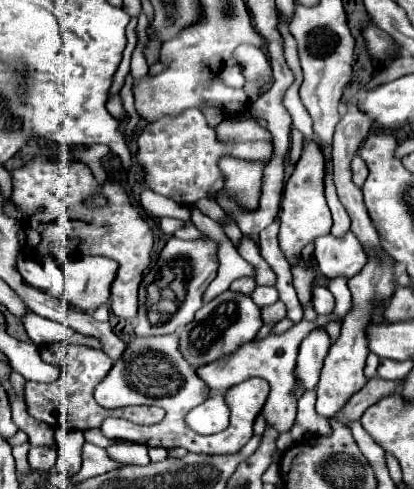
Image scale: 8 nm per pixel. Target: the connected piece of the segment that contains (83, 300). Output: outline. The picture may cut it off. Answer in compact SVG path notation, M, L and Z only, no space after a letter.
M79 257L65 265L67 289L65 305L93 313L109 301L111 283L117 273L117 263L107 257Z

